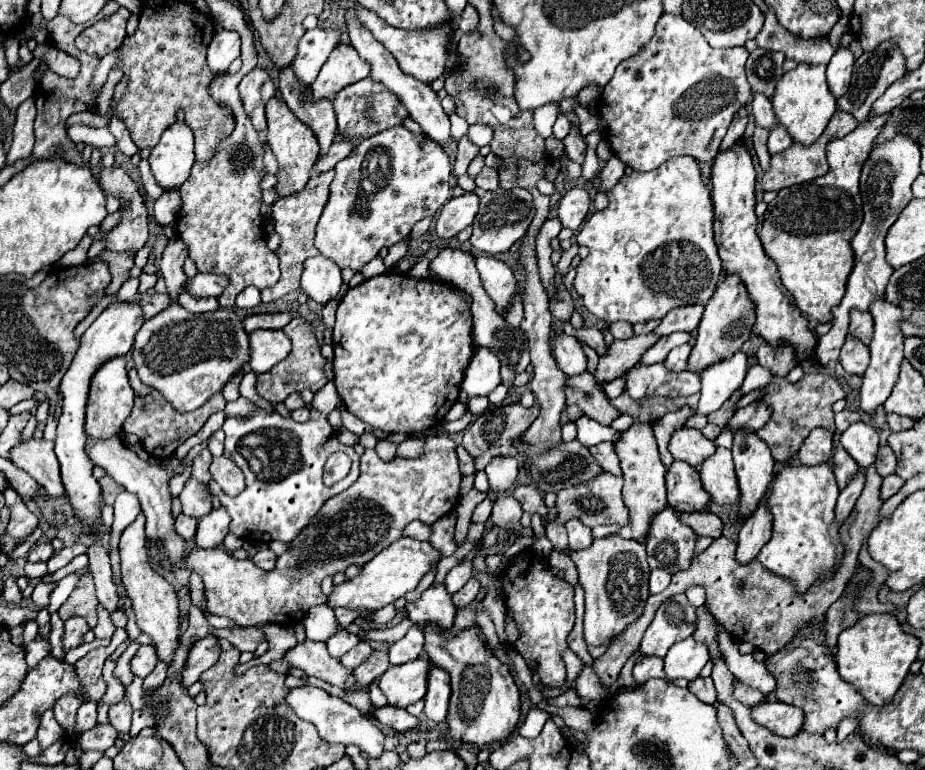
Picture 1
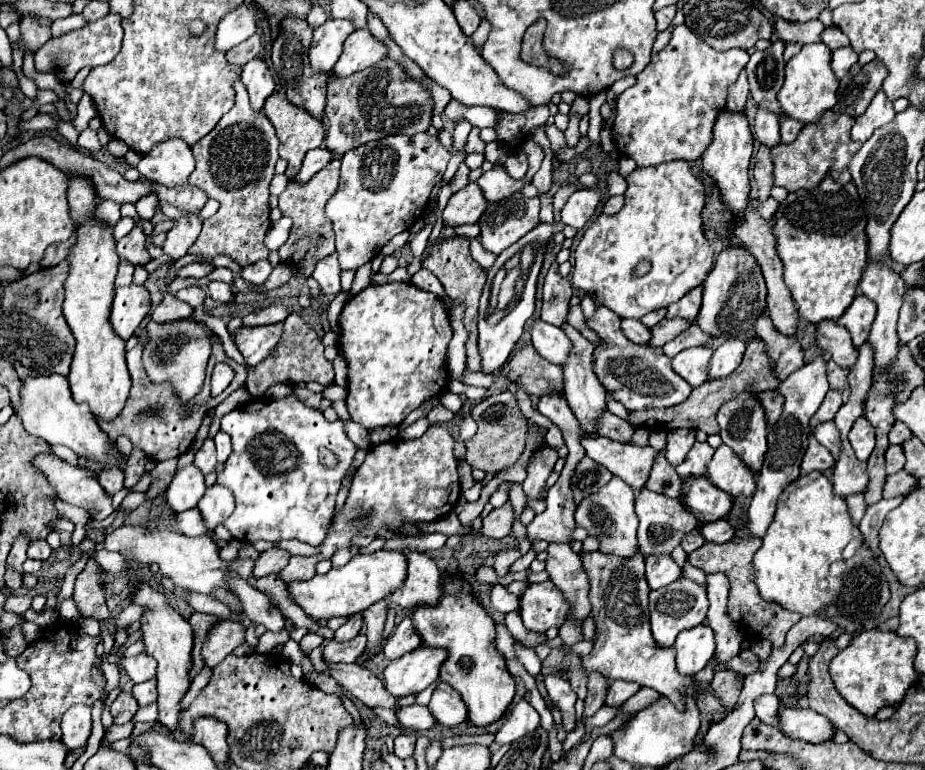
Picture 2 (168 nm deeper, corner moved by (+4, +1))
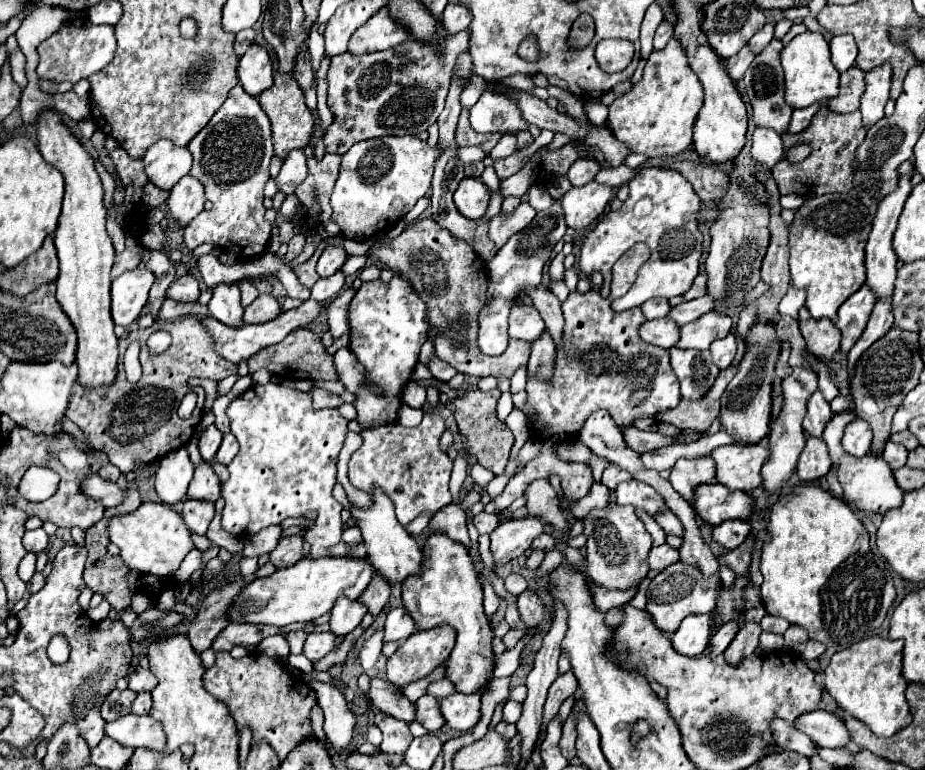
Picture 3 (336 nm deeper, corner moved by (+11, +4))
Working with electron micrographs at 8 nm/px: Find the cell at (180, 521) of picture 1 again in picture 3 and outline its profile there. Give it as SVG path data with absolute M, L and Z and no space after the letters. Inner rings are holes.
M186 499L184 507L182 507L182 517L190 531L194 531L198 535L206 535L206 529L214 517L214 503Z

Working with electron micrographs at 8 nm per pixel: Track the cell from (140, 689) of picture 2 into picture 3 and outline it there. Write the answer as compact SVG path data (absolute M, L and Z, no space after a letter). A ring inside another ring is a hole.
M146 691L146 693L138 693L136 701L132 703L132 713L134 715L148 715L152 709L152 695Z

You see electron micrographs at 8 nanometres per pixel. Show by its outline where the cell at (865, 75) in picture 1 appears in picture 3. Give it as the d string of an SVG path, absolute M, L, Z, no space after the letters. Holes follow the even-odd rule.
M850 67L840 75L840 93L834 99L828 99L830 111L836 113L852 113L860 105L860 97L866 89L866 71L858 67Z

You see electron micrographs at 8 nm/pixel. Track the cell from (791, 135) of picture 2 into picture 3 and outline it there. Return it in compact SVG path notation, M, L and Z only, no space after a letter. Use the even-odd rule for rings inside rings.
M814 103L814 105L804 107L804 109L794 109L788 131L790 131L790 133L800 133L800 131L804 131L804 129L808 127L812 115L818 111L818 107L820 107L820 103Z

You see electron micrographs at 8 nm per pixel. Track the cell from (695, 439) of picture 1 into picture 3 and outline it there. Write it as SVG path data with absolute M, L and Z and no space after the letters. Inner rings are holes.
M678 459L678 463L672 469L670 483L672 487L688 501L692 501L692 493L700 483L714 483L716 467L714 459Z

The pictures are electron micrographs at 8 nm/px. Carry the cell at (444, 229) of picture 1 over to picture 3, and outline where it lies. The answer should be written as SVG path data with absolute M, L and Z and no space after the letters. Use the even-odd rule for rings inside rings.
M466 177L460 181L454 193L454 203L466 219L480 219L486 213L488 197L490 197L490 189L480 179Z

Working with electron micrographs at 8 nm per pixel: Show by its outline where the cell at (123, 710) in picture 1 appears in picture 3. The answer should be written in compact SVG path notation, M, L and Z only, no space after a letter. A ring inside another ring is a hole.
M114 689L106 697L106 701L102 705L102 719L110 723L110 721L120 719L122 715L128 715L130 713L130 705L132 705L134 699L136 699L134 691L130 691L130 689L124 689L124 691Z

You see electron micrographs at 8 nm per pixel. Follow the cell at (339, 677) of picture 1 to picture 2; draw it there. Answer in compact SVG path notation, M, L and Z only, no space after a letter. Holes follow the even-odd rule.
M337 664L337 666L329 666L333 678L337 680L337 684L353 698L361 700L365 706L375 708L387 708L397 712L397 698L393 694L389 694L383 686L383 682L365 666L359 664Z

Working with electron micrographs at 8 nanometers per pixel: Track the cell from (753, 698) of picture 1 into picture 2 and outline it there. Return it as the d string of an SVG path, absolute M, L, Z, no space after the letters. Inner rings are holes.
M769 694L765 698L759 698L755 702L755 712L757 712L757 718L765 724L771 724L771 726L779 726L779 702L777 702L777 696L775 694Z

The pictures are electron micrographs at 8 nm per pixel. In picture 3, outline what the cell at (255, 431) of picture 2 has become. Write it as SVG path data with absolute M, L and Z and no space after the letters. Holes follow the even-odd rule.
M278 383L252 385L228 405L226 413L230 417L230 429L240 443L240 451L228 465L230 477L222 483L222 499L226 501L222 527L238 537L250 537L264 527L280 525L288 517L300 519L308 513L316 513L312 527L306 527L304 531L304 539L312 547L312 557L328 557L328 547L336 545L342 535L342 505L332 497L332 487L336 485L336 461L348 433L348 419L344 419L336 409L314 411L308 393Z

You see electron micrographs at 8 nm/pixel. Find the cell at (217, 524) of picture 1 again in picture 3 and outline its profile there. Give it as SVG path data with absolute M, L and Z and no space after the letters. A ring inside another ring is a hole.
M208 461L196 467L194 479L190 481L190 487L188 487L188 497L196 501L212 501L212 503L220 499L220 479L210 469Z

